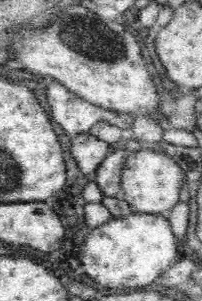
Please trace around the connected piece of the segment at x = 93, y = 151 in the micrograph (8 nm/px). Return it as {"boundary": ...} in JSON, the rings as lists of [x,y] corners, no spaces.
{"boundary":[[[91,131],[72,135],[70,152],[81,172],[88,177],[95,176],[99,164],[103,162],[104,158],[107,158],[111,150],[113,150],[111,144],[97,138],[91,134]]]}

